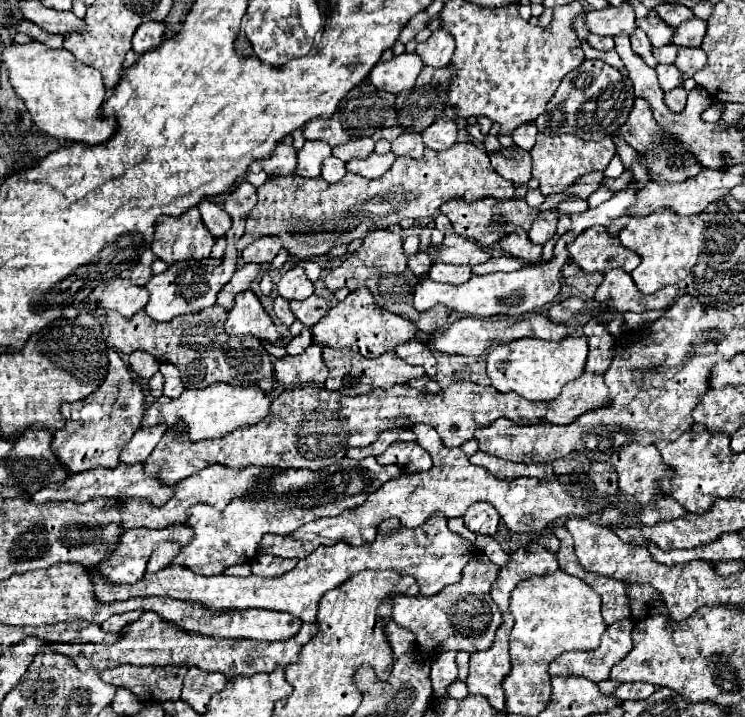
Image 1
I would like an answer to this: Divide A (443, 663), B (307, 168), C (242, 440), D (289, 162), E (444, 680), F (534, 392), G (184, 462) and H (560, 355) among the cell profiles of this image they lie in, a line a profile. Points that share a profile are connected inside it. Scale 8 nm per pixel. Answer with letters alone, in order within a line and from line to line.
A E
B
C G
D
F H

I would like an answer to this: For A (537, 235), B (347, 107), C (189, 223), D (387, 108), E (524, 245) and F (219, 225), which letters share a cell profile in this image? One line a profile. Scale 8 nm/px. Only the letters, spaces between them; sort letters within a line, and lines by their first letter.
A
B D
C
E
F

